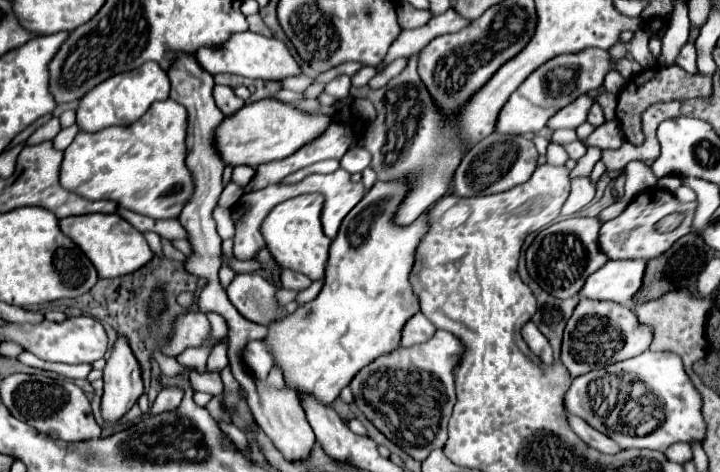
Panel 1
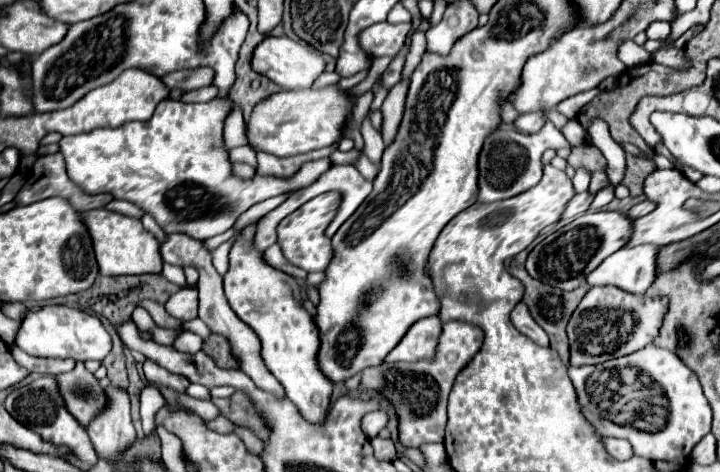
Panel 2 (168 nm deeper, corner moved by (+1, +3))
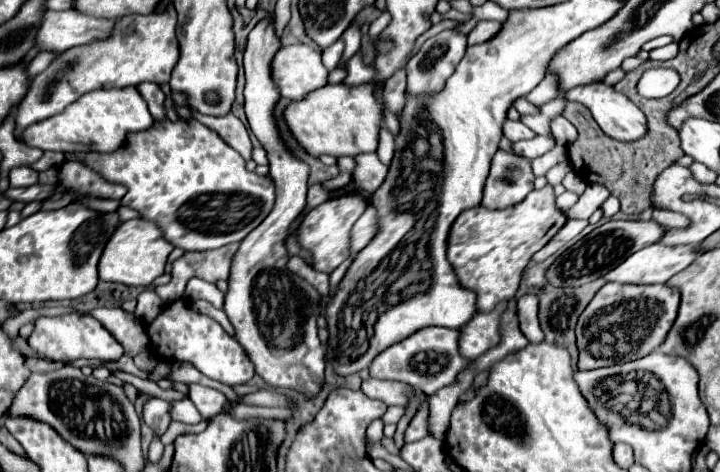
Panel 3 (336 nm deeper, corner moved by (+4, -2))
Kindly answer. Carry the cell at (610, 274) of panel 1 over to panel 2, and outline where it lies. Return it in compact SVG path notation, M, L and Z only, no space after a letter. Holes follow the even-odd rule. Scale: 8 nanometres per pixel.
M660 246L622 248L606 258L586 280L590 286L618 286L632 294L644 294L656 278L656 256Z

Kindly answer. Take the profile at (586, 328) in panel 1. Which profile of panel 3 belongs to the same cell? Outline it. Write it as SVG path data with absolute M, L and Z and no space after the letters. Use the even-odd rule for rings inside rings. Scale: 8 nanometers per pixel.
M605 283L575 325L579 361L577 369L597 369L635 361L659 347L677 315L679 293L665 285Z

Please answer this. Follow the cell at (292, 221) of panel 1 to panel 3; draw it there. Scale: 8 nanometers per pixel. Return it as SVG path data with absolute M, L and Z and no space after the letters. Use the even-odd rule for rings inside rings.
M341 195L317 205L309 211L297 229L297 243L311 255L311 267L321 273L333 273L349 257L349 231L365 211L365 199L357 195Z

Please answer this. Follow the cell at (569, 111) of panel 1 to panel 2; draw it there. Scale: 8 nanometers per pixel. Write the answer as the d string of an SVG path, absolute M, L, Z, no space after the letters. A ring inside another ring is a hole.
M530 112L530 114L522 114L514 120L514 126L526 134L536 134L542 126L544 126L544 112Z

